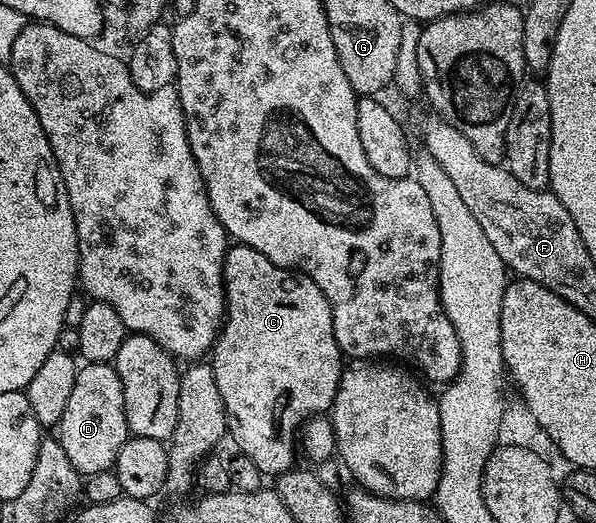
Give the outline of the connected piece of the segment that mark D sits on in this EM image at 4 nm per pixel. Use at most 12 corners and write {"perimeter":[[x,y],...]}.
{"perimeter":[[85,363],[59,426],[81,475],[107,471],[131,434],[123,383]]}

